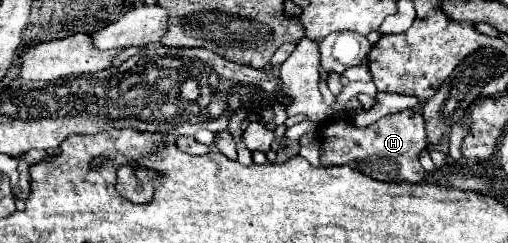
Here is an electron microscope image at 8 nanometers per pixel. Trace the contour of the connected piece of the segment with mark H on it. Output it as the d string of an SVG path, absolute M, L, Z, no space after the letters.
M405 110L397 114L387 114L367 128L353 128L345 120L327 120L321 124L321 140L325 152L321 162L325 166L347 164L375 180L385 182L423 182L425 170L419 164L419 152L427 148L427 134L423 118L415 110Z

